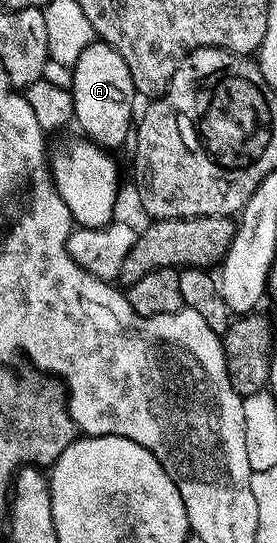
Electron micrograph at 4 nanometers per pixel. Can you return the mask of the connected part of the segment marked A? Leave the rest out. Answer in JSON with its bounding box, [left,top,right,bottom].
[70,42,137,150]

